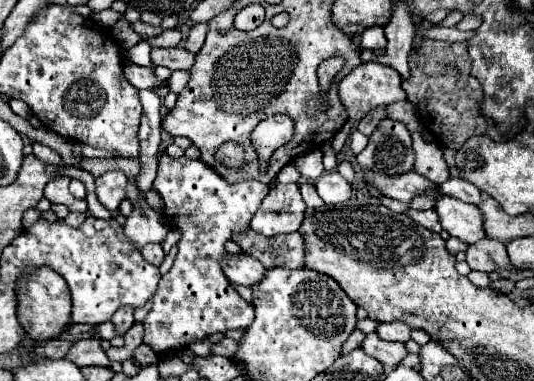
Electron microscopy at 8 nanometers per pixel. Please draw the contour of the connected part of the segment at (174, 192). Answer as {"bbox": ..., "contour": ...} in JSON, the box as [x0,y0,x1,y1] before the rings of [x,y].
{"bbox":[143,155,269,355],"contour":[[[163,155],[159,159],[159,171],[153,181],[153,187],[165,203],[163,217],[169,221],[171,227],[181,231],[181,239],[177,243],[179,253],[175,257],[175,263],[169,273],[161,277],[159,287],[153,295],[153,307],[143,321],[143,343],[149,345],[157,355],[163,355],[177,353],[195,341],[207,339],[217,331],[225,333],[227,329],[247,329],[255,319],[255,309],[235,291],[231,281],[225,277],[221,263],[227,257],[225,243],[231,241],[235,233],[243,233],[249,229],[249,221],[261,205],[263,197],[269,193],[269,185],[261,181],[241,181],[231,185],[225,183],[219,175],[215,175],[213,169],[207,169],[207,165],[203,165],[199,159],[189,159],[185,155],[171,159],[169,155]]]}

